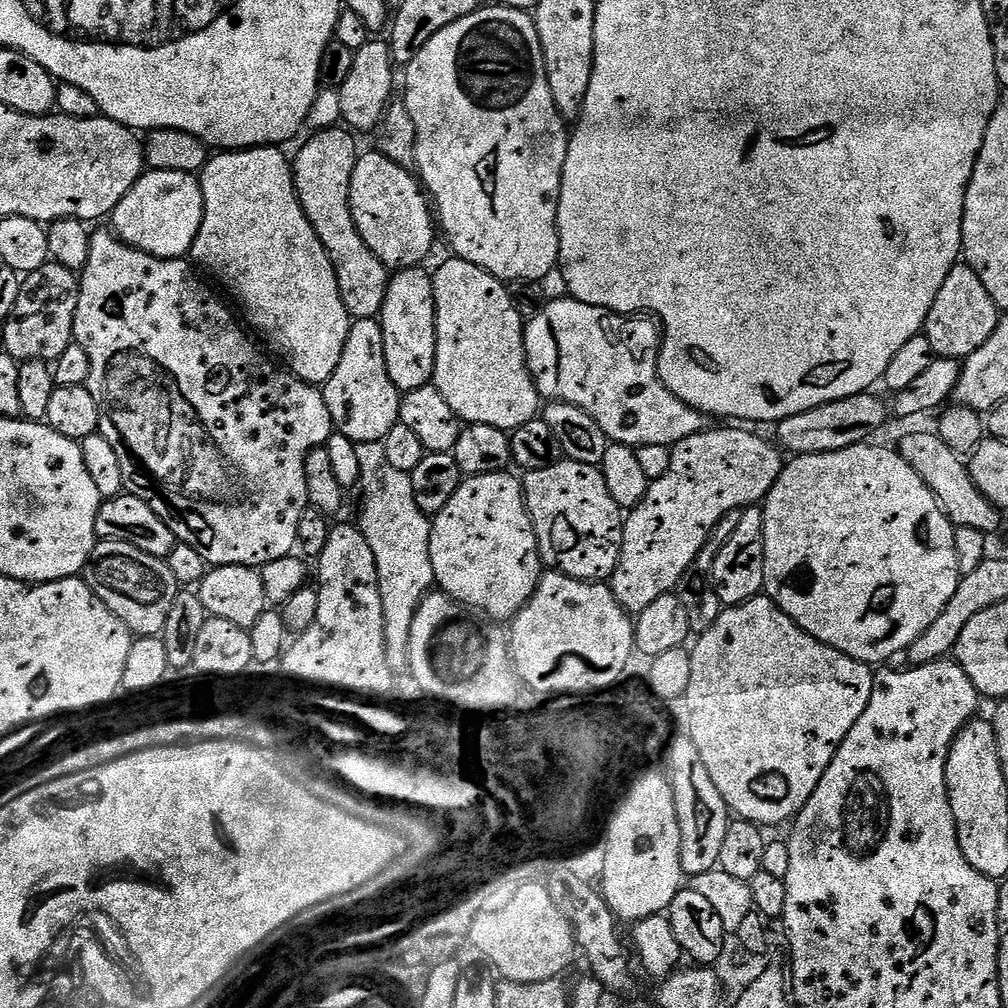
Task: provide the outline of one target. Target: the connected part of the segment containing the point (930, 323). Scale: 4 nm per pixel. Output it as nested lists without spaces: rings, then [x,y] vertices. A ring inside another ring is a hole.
[[[958,262],[950,270],[938,298],[934,298],[934,306],[930,306],[922,334],[930,338],[930,346],[934,346],[937,358],[963,362],[976,350],[986,346],[986,342],[990,342],[1001,315],[994,298],[990,298],[986,286],[982,286],[982,278],[974,274],[969,264]]]

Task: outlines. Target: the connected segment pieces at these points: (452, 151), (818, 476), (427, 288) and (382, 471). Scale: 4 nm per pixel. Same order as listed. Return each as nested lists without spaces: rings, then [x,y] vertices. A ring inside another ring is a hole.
[[[481,6],[469,16],[463,16],[454,21],[450,26],[446,26],[442,30],[438,30],[438,34],[434,34],[434,38],[430,38],[422,46],[422,50],[418,50],[418,54],[403,69],[404,72],[404,96],[402,103],[406,106],[406,110],[410,110],[410,118],[414,121],[411,131],[416,135],[416,168],[418,179],[426,189],[427,195],[430,197],[431,203],[434,205],[435,215],[438,217],[439,223],[442,225],[442,232],[448,235],[448,240],[452,243],[452,248],[457,257],[466,262],[474,262],[474,266],[482,266],[482,270],[486,270],[490,274],[494,274],[494,278],[505,282],[513,282],[512,280],[532,280],[528,282],[539,282],[546,278],[546,274],[550,274],[550,270],[558,267],[560,262],[560,235],[558,234],[558,202],[560,201],[560,191],[562,190],[562,170],[566,166],[566,154],[568,153],[568,142],[570,139],[570,128],[563,116],[561,116],[558,106],[554,106],[554,94],[550,94],[550,82],[546,78],[546,66],[542,58],[542,46],[538,38],[538,30],[536,29],[536,21],[525,9],[522,8],[506,8],[497,6],[497,8],[487,8]]]
[[[872,442],[851,444],[837,452],[815,452],[809,456],[789,459],[762,501],[764,510],[764,587],[763,591],[784,613],[806,634],[818,642],[860,660],[869,666],[880,666],[883,660],[891,656],[907,653],[910,642],[946,610],[946,602],[954,598],[954,590],[960,585],[958,554],[954,550],[956,528],[949,522],[948,516],[940,509],[940,503],[932,491],[918,478],[918,474],[901,458],[899,451],[879,448]]]
[[[423,267],[399,269],[388,281],[384,309],[380,311],[378,317],[380,329],[384,331],[384,353],[390,382],[394,382],[394,386],[402,394],[433,383],[432,375],[436,365],[436,307],[432,276],[424,271]]]
[[[366,442],[355,451],[361,470],[368,472],[368,496],[380,507],[380,512],[362,513],[358,527],[366,542],[370,542],[370,550],[374,550],[384,622],[389,627],[391,653],[394,654],[394,662],[400,662],[404,655],[405,640],[408,639],[410,626],[414,622],[414,614],[436,578],[430,562],[432,522],[416,495],[411,475],[392,464],[384,453],[381,442]]]

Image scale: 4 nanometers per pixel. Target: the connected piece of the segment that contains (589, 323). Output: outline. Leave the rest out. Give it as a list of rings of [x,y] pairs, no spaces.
[[[571,298],[549,300],[536,317],[524,326],[528,369],[536,379],[536,388],[545,401],[565,400],[586,410],[614,444],[633,450],[642,446],[675,446],[694,434],[705,431],[705,413],[678,398],[660,377],[659,350],[662,334],[653,319],[628,320],[609,308],[595,308]]]

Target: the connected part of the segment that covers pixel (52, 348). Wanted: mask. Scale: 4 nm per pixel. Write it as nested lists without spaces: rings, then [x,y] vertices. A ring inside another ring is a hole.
[[[49,262],[23,277],[20,294],[11,316],[3,321],[4,348],[7,355],[21,362],[55,362],[74,343],[74,316],[78,310],[80,281],[66,266]]]

